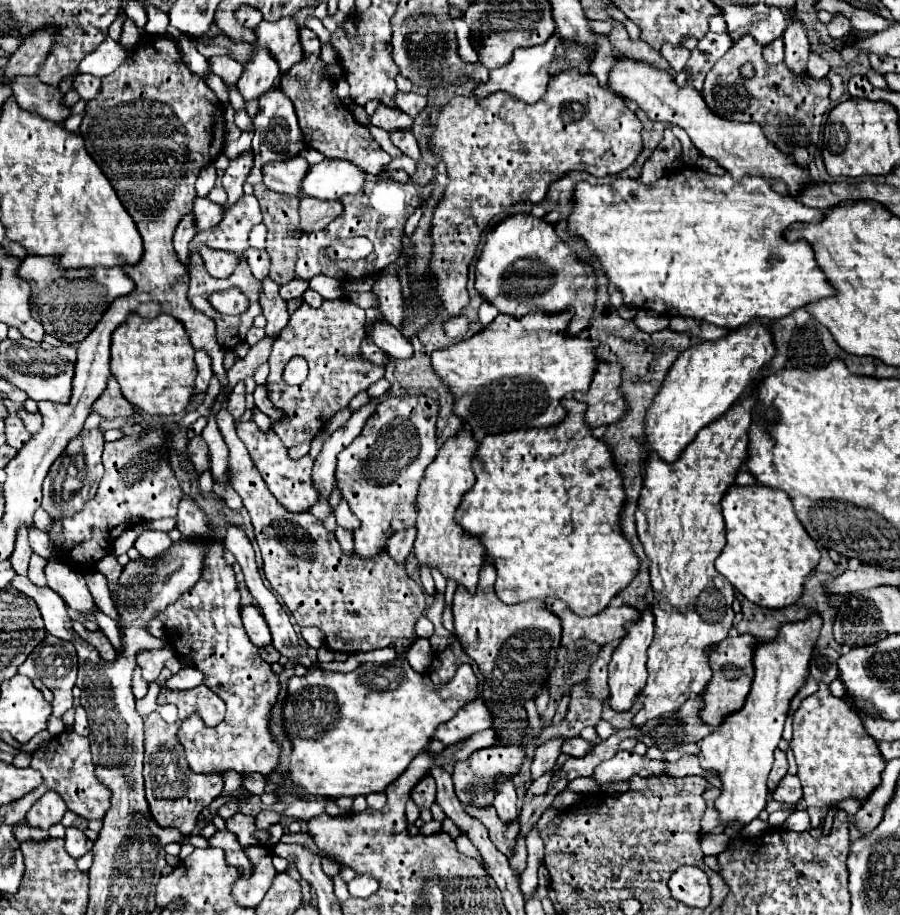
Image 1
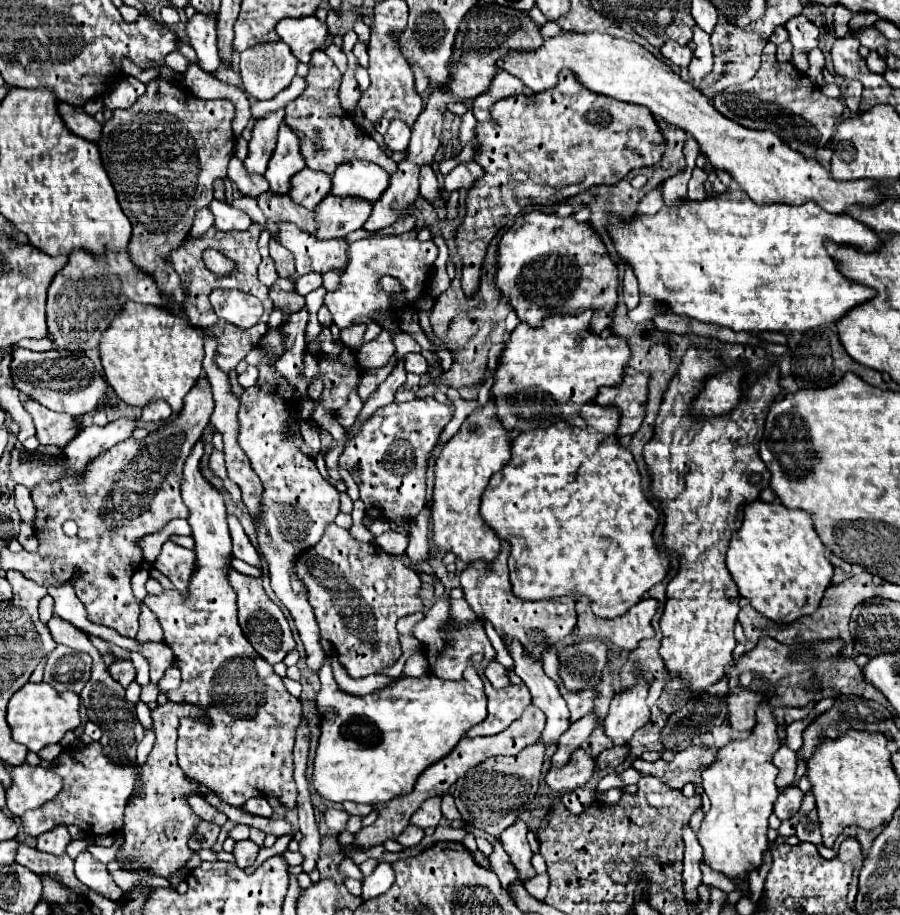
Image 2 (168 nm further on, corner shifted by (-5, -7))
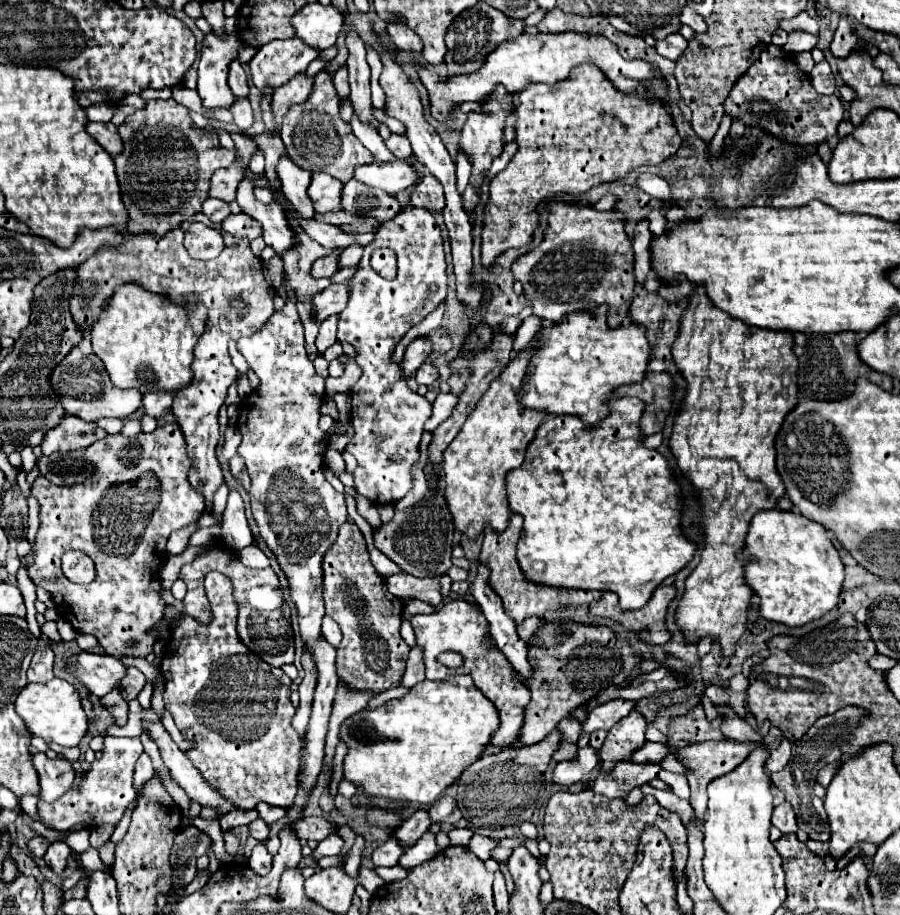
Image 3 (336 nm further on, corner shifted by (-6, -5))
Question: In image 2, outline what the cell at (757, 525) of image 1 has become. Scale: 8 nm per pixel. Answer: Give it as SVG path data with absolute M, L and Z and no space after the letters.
M758 500L744 508L744 522L740 530L732 534L732 542L726 554L726 566L740 590L740 596L746 598L754 610L758 610L776 624L792 624L818 610L820 600L824 598L832 582L834 566L826 560L822 548L824 544L814 528L812 518L806 512L790 510L778 500L772 504Z

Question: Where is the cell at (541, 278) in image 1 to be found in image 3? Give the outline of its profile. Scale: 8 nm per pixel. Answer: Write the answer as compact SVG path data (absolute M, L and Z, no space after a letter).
M551 202L547 206L547 228L543 234L543 242L533 250L523 256L519 256L511 272L515 280L523 284L523 296L527 298L527 304L533 308L533 314L541 320L549 322L559 322L565 314L569 312L581 312L581 310L591 310L599 304L609 306L607 314L607 326L617 328L625 318L627 310L633 298L633 250L631 242L623 230L625 216L619 212L595 212L591 206L577 206L577 204L567 204L567 202Z

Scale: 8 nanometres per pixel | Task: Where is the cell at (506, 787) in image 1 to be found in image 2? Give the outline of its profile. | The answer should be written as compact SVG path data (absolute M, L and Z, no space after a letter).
M518 820L510 828L506 828L500 836L500 842L502 842L506 854L510 856L510 862L518 870L518 880L520 882L526 882L526 880L536 876L536 870L532 866L532 850L528 846L526 834L528 834L526 824L522 820Z

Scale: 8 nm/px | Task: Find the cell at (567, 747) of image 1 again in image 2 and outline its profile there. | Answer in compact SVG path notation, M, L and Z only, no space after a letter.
M614 746L614 748L610 748L610 750L604 750L598 758L596 758L596 764L598 764L598 768L616 768L616 766L620 766L622 762L626 762L626 758L628 758L628 754L630 754L630 748L628 746Z

